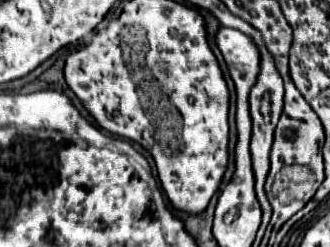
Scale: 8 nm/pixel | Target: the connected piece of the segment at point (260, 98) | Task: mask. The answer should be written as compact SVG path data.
M272 56L262 58L262 70L258 74L258 82L254 84L250 92L250 116L252 116L252 168L256 182L266 182L266 174L270 168L270 146L274 138L274 128L278 124L278 112L280 112L280 98L278 98L278 88L280 88L280 78L278 70L274 64Z

